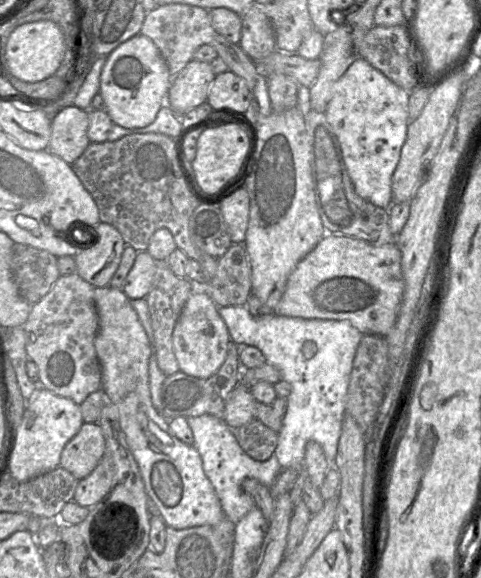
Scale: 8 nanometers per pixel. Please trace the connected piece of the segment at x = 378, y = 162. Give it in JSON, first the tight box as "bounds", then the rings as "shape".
{"bounds":[324,57,409,209],"shape":[[[358,57],[333,85],[331,99],[324,112],[339,140],[344,163],[356,193],[384,209],[389,209],[393,203],[392,176],[407,136],[409,92],[396,85],[365,59]]]}

